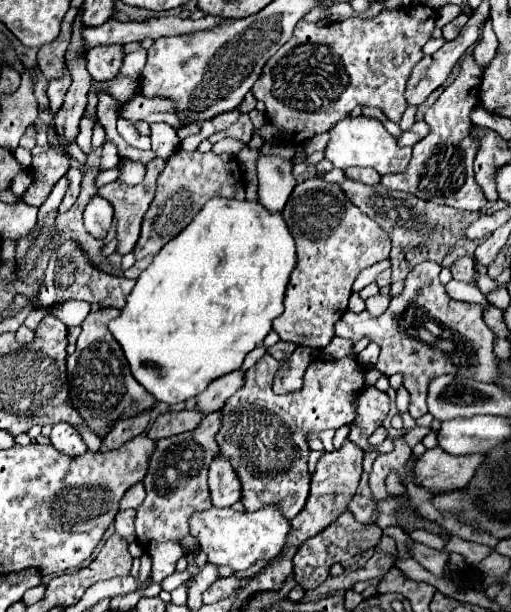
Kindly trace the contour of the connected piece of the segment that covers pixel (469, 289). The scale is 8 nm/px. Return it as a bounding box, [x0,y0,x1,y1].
[445,280,492,308]

